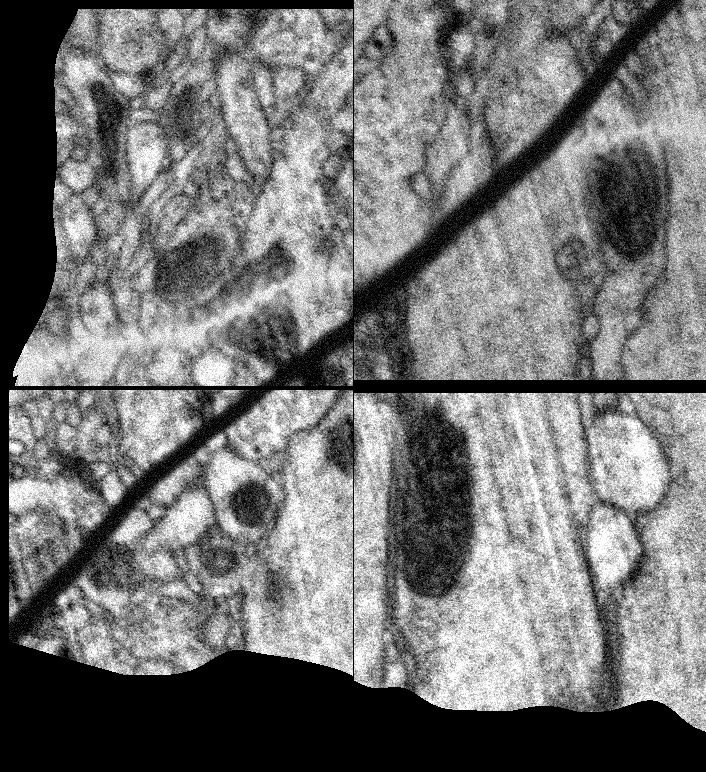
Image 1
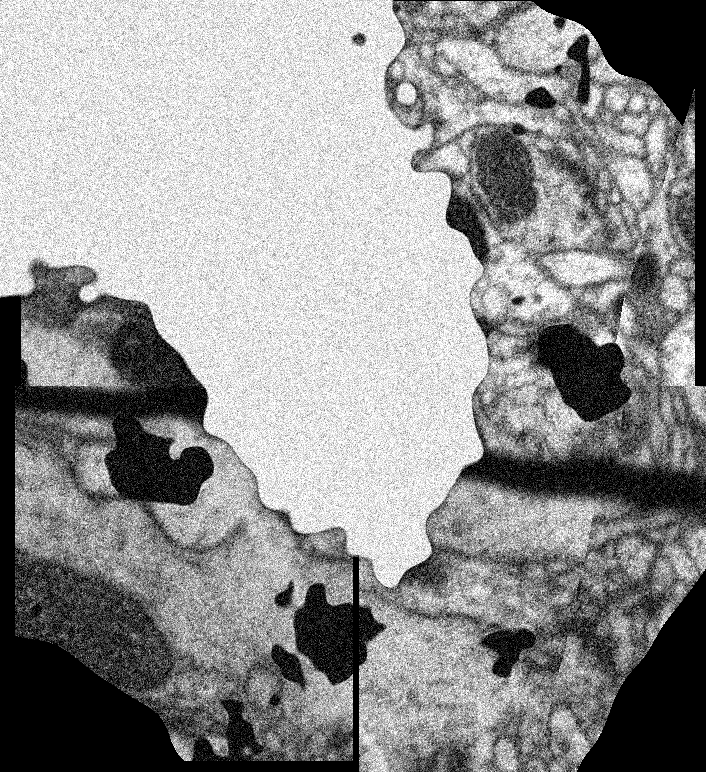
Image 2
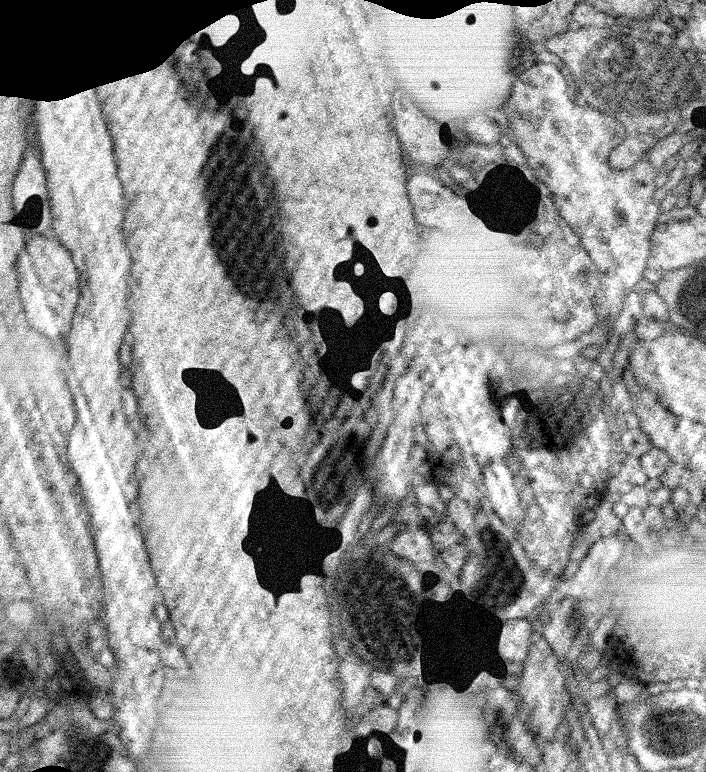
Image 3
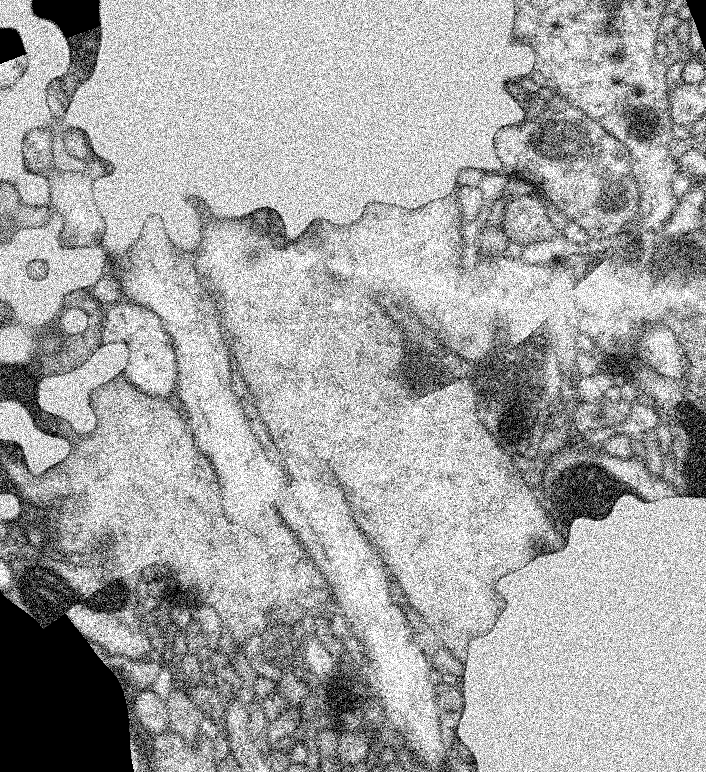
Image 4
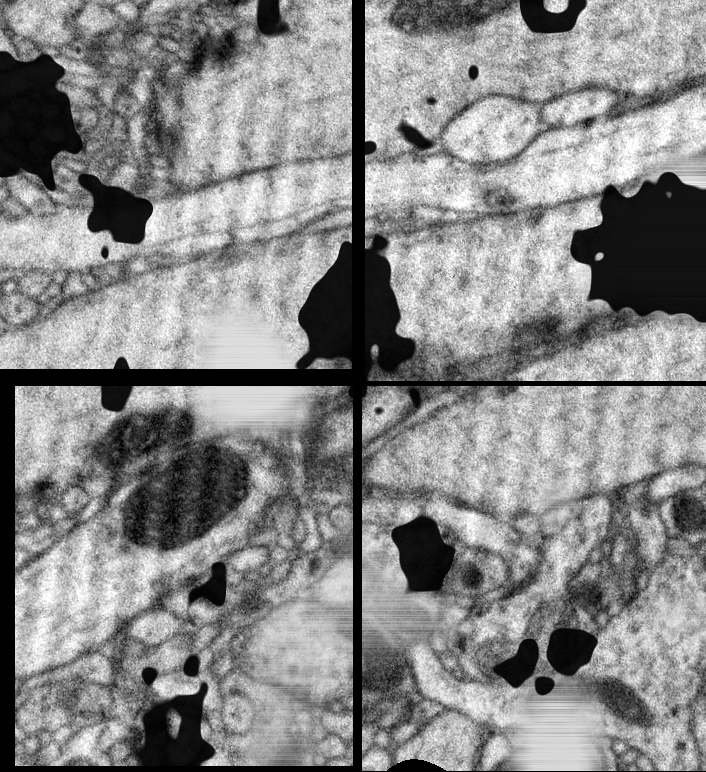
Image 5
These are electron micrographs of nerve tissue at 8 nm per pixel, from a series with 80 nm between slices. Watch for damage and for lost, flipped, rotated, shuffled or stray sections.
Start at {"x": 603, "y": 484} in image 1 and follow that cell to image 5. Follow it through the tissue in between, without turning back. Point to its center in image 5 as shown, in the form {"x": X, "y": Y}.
{"x": 497, "y": 128}

